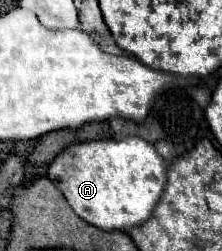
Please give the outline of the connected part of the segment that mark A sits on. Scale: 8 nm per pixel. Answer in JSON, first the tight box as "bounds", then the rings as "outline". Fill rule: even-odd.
{"bounds":[47,137,165,231],"outline":[[[123,137],[123,139],[99,139],[99,141],[83,141],[77,145],[65,147],[49,165],[47,177],[55,183],[59,191],[63,191],[71,209],[85,219],[87,223],[99,229],[117,229],[125,231],[131,225],[141,225],[147,221],[165,189],[165,161],[155,151],[151,143],[141,137]]]}

